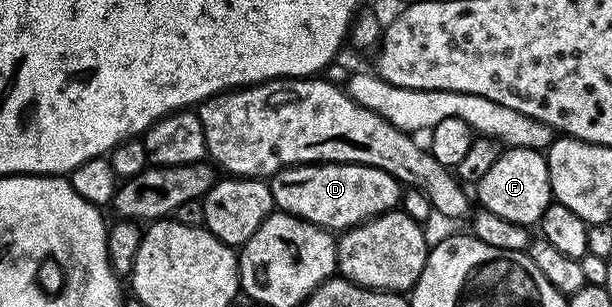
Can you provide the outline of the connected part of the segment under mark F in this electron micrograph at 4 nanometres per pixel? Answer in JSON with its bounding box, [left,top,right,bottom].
[475,148,553,225]

